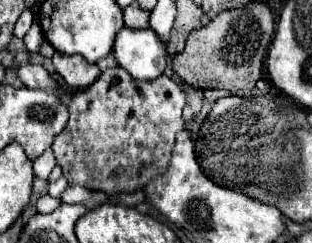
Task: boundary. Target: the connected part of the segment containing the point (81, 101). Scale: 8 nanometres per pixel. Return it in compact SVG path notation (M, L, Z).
M26 63L18 75L30 89L56 93L70 111L64 131L52 143L56 161L70 185L104 193L136 191L168 169L176 135L186 129L182 119L186 93L170 77L162 75L150 83L136 81L122 67L114 67L100 73L88 89L70 93L42 65Z

